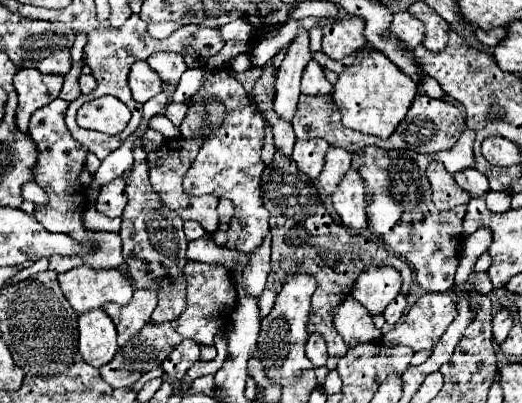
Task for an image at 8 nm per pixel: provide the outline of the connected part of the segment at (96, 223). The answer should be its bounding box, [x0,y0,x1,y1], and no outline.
[84,207,120,231]

